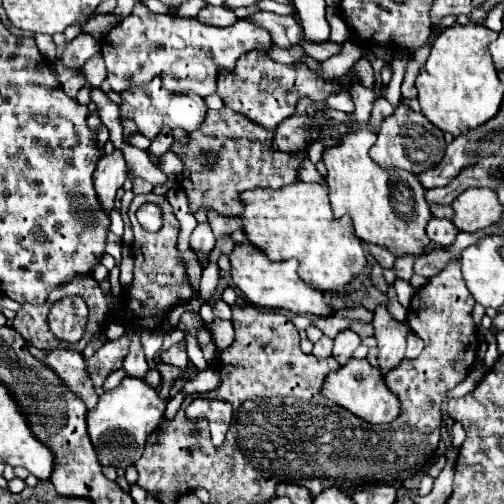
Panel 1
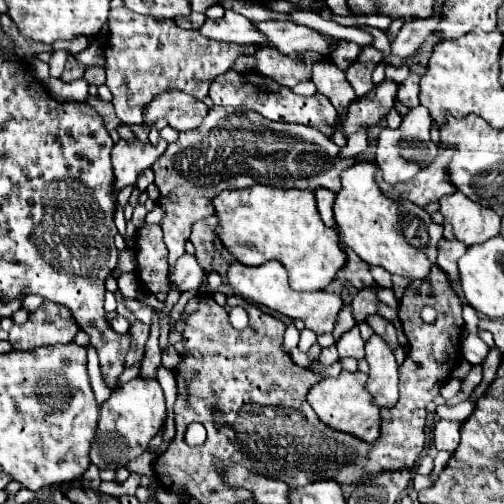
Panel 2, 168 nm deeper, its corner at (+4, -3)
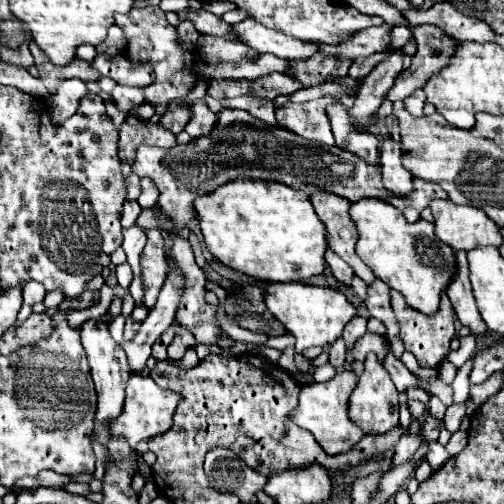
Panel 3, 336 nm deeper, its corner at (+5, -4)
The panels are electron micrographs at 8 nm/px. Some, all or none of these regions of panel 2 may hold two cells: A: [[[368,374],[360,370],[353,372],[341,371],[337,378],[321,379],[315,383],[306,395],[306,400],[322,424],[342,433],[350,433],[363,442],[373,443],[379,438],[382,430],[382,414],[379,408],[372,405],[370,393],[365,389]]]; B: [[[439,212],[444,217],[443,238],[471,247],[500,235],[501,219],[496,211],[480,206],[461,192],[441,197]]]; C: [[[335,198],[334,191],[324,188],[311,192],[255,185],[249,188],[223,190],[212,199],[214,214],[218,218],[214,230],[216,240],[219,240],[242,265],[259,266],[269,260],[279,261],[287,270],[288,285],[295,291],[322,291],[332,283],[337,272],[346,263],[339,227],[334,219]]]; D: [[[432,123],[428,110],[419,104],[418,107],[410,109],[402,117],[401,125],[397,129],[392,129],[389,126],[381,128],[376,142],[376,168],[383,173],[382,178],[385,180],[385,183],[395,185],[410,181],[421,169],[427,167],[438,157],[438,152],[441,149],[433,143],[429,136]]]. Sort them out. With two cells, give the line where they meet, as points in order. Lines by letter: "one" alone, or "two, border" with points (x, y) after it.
A: one
B: one
C: two, border (314, 192), (313, 195), (319, 218), (326, 226), (338, 231)
D: one

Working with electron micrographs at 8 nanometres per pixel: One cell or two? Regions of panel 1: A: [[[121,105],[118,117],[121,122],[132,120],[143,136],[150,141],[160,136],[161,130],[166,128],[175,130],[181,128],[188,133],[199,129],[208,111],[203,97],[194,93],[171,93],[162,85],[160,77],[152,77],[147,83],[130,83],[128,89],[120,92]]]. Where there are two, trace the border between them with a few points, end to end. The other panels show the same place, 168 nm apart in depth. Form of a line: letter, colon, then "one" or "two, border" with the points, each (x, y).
A: one

